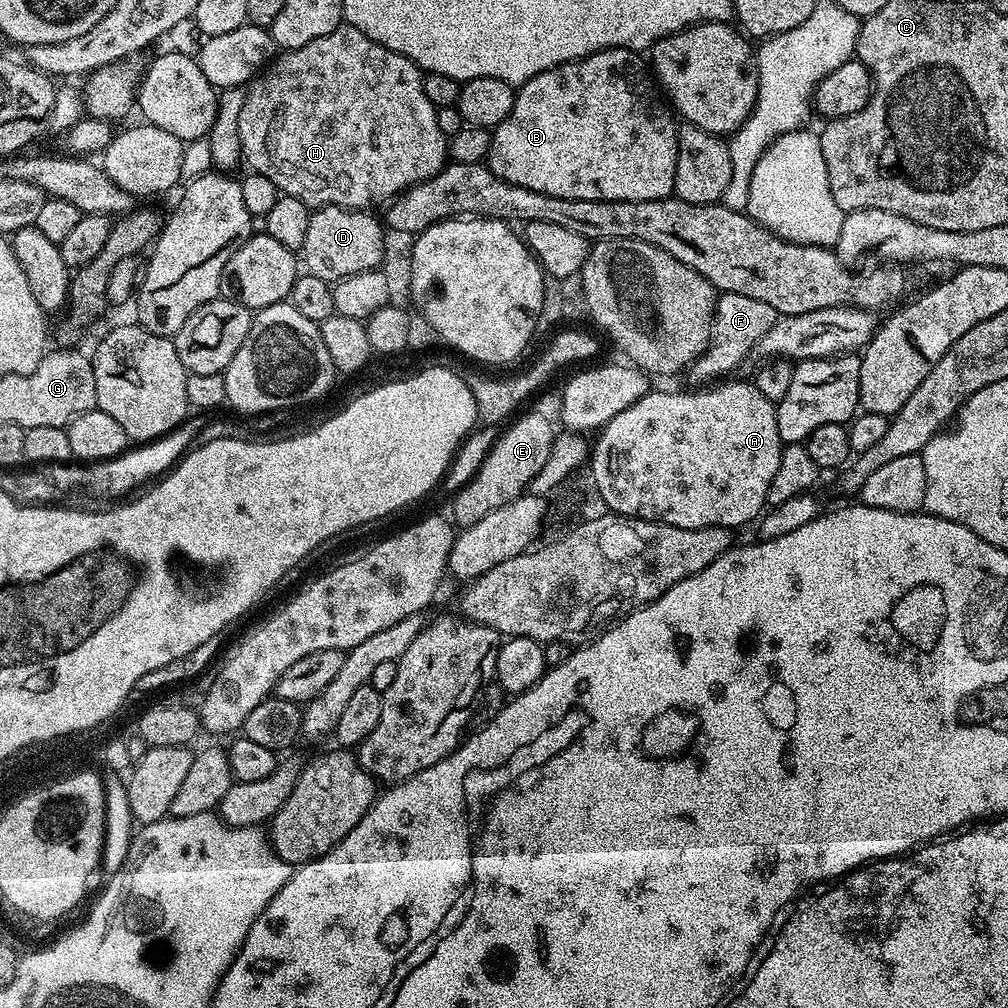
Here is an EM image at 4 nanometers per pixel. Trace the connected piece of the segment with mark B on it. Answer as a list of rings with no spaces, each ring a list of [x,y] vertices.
[[[607,48],[601,52],[584,56],[581,60],[571,60],[568,64],[559,64],[556,68],[539,72],[537,76],[530,78],[525,84],[519,85],[516,101],[510,110],[510,114],[492,132],[492,145],[488,151],[486,166],[495,176],[505,180],[507,184],[526,186],[526,190],[538,190],[542,194],[550,194],[567,200],[573,200],[574,198],[590,198],[591,200],[667,200],[674,193],[677,131],[677,117],[674,115],[673,109],[666,103],[645,57],[641,53],[631,52],[629,48]]]

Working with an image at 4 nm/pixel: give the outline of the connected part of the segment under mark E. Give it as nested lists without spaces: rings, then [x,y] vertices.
[[[528,412],[521,420],[515,420],[507,425],[509,428],[505,432],[501,431],[497,435],[495,444],[478,471],[473,474],[472,480],[451,497],[457,525],[460,523],[460,526],[467,526],[478,522],[478,518],[486,518],[490,510],[510,502],[516,496],[525,495],[534,474],[546,466],[546,458],[554,439],[551,422],[540,412]]]

